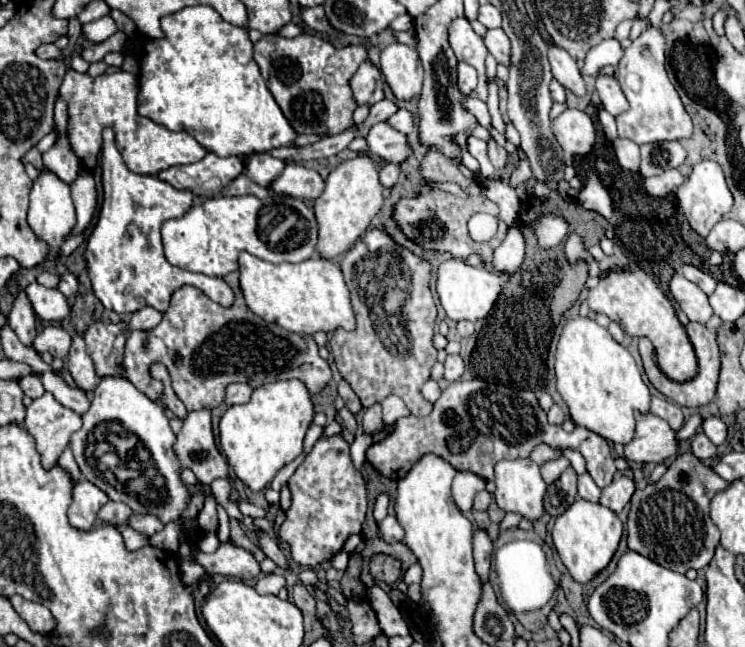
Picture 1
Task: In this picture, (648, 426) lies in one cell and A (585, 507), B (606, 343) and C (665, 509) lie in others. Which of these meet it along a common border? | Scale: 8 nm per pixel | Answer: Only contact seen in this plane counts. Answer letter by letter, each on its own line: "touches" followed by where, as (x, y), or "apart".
A: apart
B: touches (635, 426)
C: touches (675, 456)

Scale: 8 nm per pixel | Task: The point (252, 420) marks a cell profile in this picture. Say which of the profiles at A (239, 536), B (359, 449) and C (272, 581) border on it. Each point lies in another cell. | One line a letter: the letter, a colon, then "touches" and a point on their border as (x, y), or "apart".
A: apart
B: apart
C: apart

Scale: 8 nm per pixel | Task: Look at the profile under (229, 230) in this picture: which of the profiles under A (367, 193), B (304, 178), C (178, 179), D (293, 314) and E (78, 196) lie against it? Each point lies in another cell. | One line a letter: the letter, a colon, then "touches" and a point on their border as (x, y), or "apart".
A: touches (317, 227)
B: touches (291, 196)
C: touches (214, 196)
D: touches (268, 261)
E: apart

